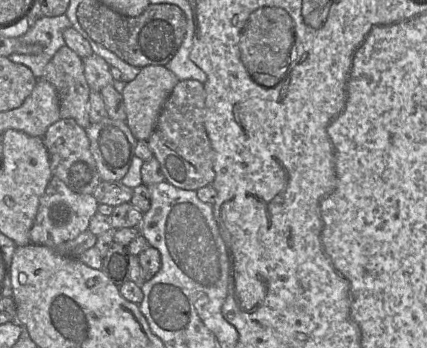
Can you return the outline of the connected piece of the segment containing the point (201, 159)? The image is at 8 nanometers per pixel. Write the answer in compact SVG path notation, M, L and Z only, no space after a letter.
M180 80L165 101L156 127L147 140L170 184L184 190L212 185L215 178L214 150L204 126L206 92L198 80Z

